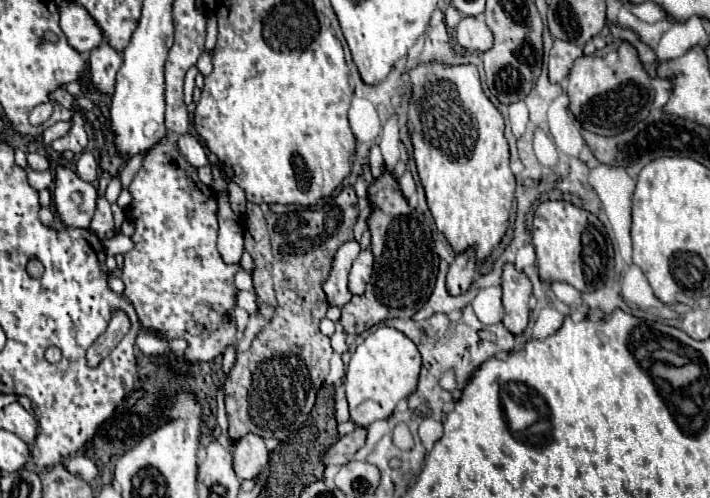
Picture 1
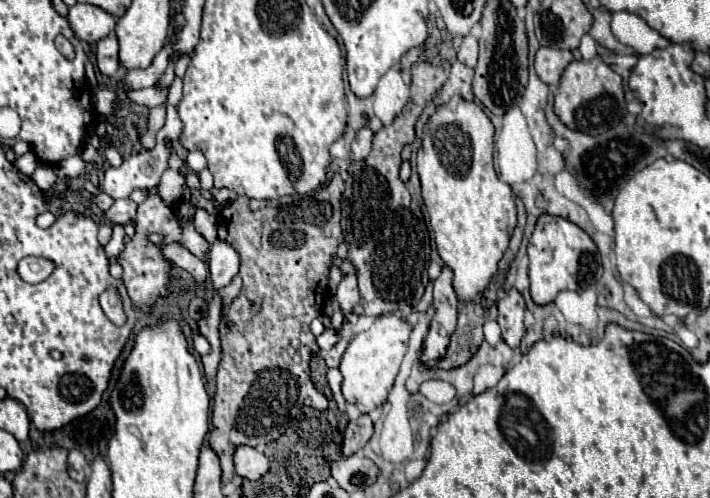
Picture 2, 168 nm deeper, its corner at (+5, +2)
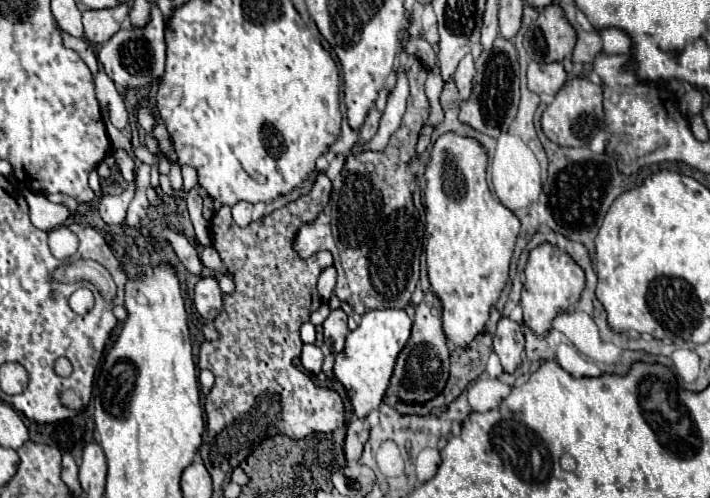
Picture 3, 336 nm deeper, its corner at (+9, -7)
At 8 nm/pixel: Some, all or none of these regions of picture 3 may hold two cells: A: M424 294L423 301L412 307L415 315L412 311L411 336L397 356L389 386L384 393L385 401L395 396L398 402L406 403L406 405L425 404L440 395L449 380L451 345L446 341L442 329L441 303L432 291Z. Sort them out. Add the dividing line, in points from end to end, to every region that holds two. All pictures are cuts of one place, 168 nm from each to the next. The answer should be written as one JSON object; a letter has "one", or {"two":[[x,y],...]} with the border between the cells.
{"A":"one"}

